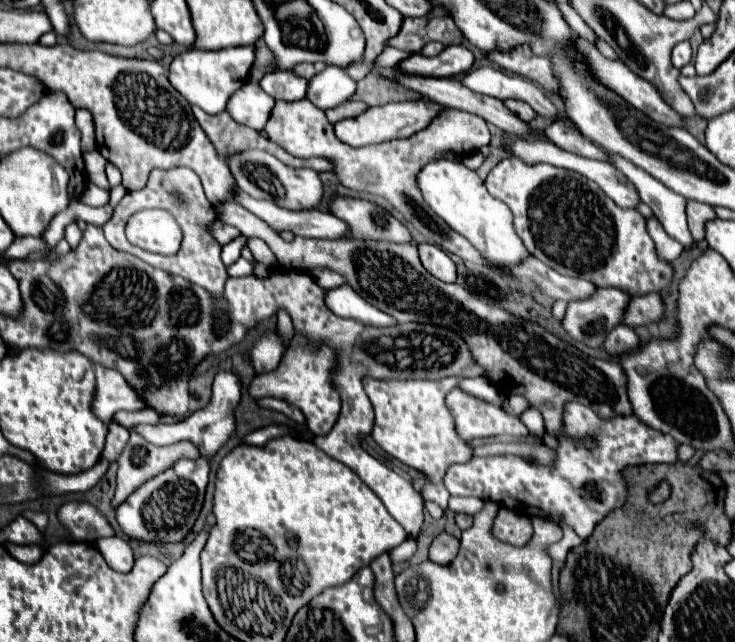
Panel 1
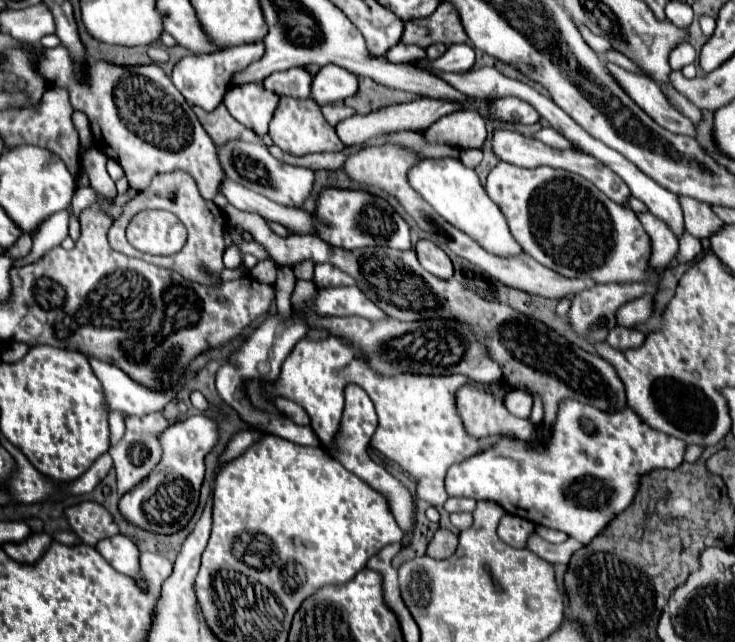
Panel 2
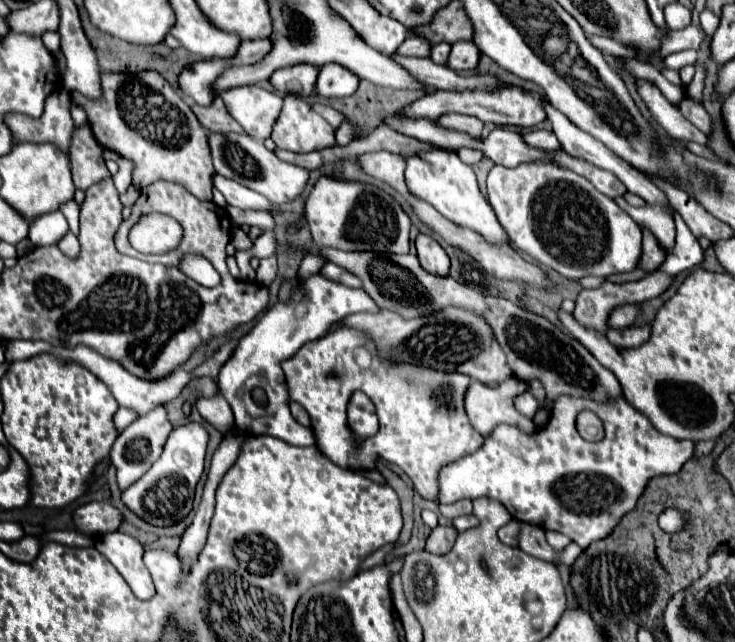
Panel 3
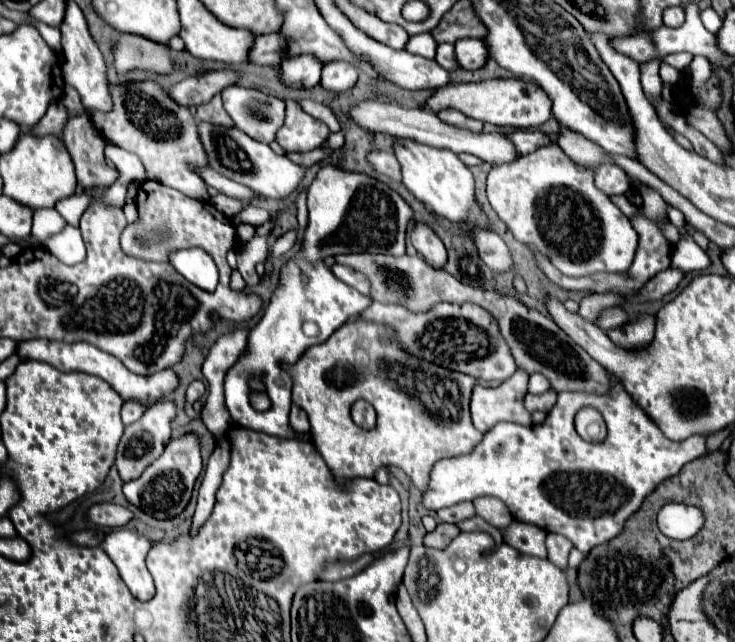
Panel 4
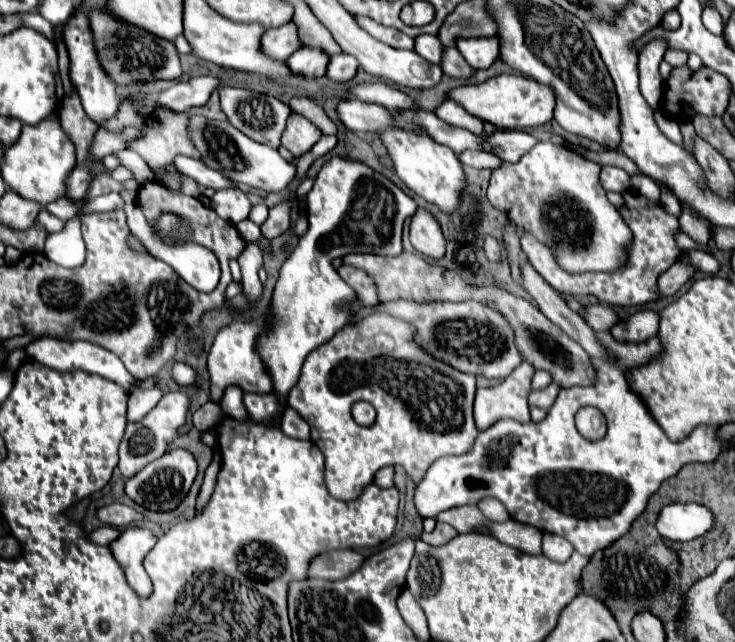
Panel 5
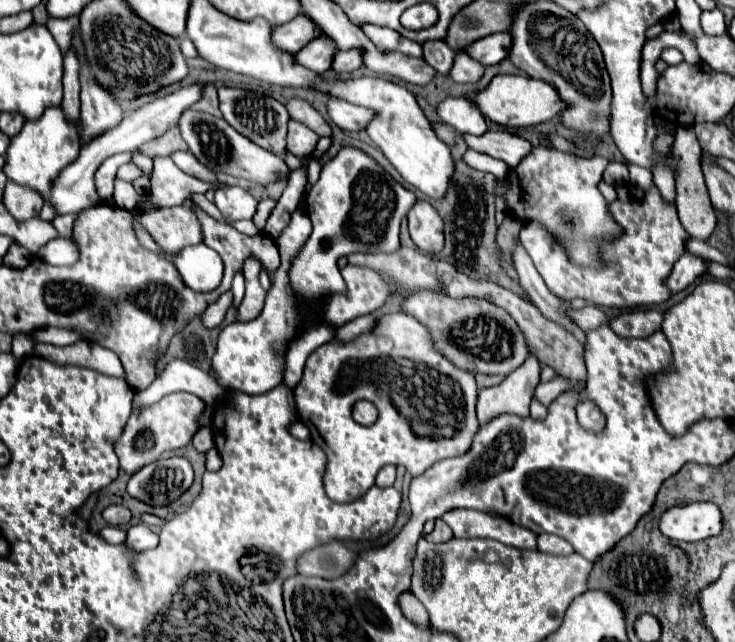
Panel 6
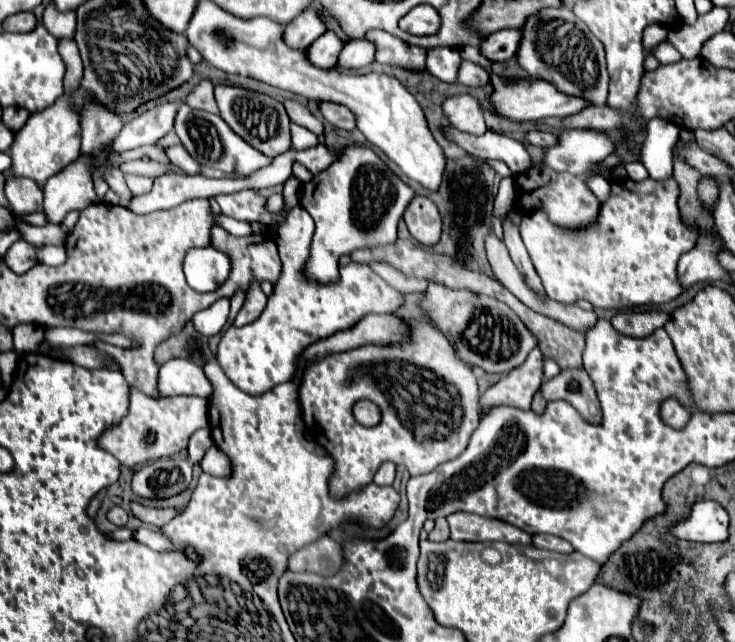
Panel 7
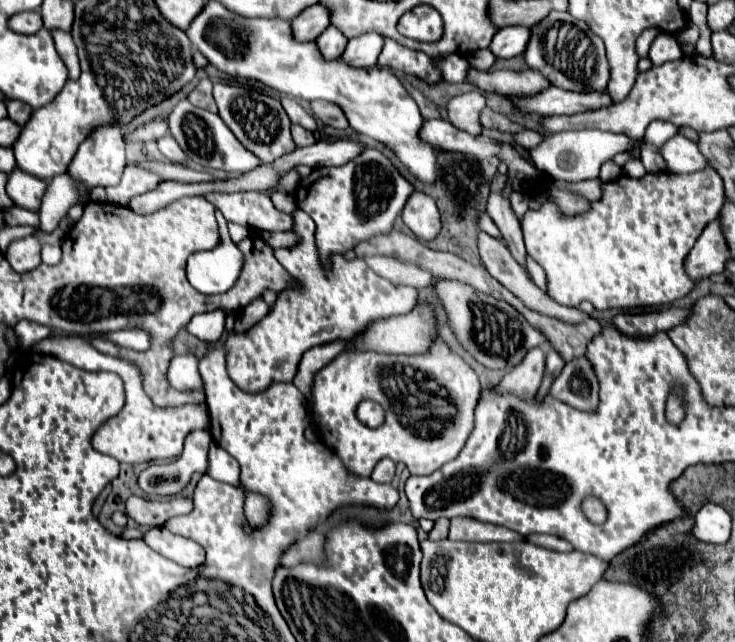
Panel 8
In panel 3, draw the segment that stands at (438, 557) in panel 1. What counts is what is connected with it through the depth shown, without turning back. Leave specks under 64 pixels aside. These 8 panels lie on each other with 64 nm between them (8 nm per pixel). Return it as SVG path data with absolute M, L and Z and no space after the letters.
M436 526L432 534L426 538L426 550L432 554L446 554L452 550L452 544L458 536L454 526Z

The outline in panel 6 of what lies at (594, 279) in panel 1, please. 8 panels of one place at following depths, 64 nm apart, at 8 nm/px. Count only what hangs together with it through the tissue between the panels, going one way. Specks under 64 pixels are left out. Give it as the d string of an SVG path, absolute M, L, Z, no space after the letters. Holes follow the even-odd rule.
M534 148L518 168L510 170L506 180L496 186L496 196L506 194L508 212L520 220L538 220L566 246L570 258L584 266L600 266L598 248L600 240L612 240L620 236L620 226L608 216L608 202L596 188L600 182L608 158L594 156L592 160L572 160L564 152L552 148ZM508 184L508 186L506 186Z

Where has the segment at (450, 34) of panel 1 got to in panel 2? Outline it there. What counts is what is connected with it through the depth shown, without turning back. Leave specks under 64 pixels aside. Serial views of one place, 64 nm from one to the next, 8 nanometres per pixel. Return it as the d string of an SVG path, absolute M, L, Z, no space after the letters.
M442 2L436 12L424 20L412 20L404 28L402 36L404 44L418 44L422 48L430 44L458 44L458 42L468 42L466 30L460 22L458 10L450 2Z

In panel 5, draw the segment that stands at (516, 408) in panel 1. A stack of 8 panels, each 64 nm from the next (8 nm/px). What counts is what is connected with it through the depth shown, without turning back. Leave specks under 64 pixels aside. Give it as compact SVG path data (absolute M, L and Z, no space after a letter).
M550 382L550 384L548 384L546 388L542 388L542 390L534 390L534 392L530 392L530 404L548 410L548 408L554 404L554 400L556 400L558 390L560 390L560 386L558 386L556 382Z

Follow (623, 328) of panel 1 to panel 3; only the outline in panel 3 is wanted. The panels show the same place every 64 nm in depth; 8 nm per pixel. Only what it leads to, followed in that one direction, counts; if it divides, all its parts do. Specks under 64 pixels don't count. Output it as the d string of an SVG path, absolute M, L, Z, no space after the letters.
M650 324L646 326L630 326L624 330L614 330L610 328L606 332L606 338L616 344L618 348L638 348L650 338Z

